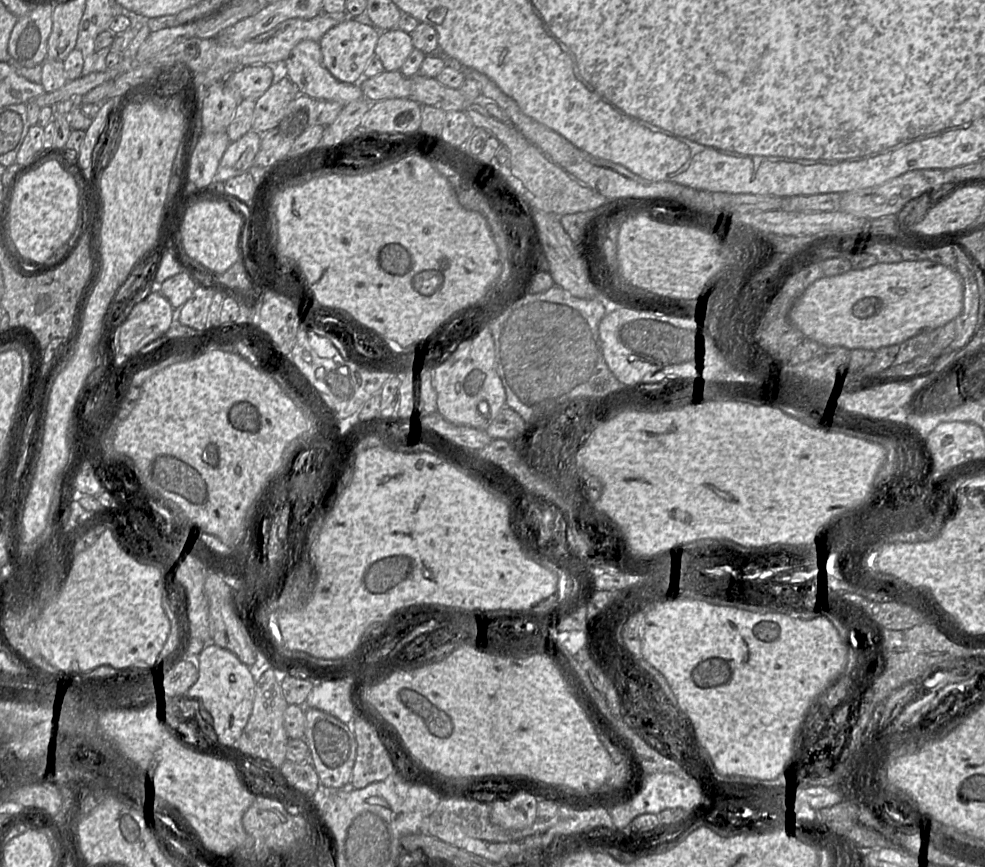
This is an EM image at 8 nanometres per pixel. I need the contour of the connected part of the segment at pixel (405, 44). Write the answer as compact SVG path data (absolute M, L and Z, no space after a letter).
M391 29L380 33L375 56L381 60L385 71L399 71L413 50L410 34Z

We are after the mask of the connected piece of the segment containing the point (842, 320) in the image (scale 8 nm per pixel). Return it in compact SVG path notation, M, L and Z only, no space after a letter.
M930 260L877 263L861 270L823 277L812 283L790 310L791 323L807 338L824 346L877 350L901 343L955 319L963 308L963 285L953 269Z

